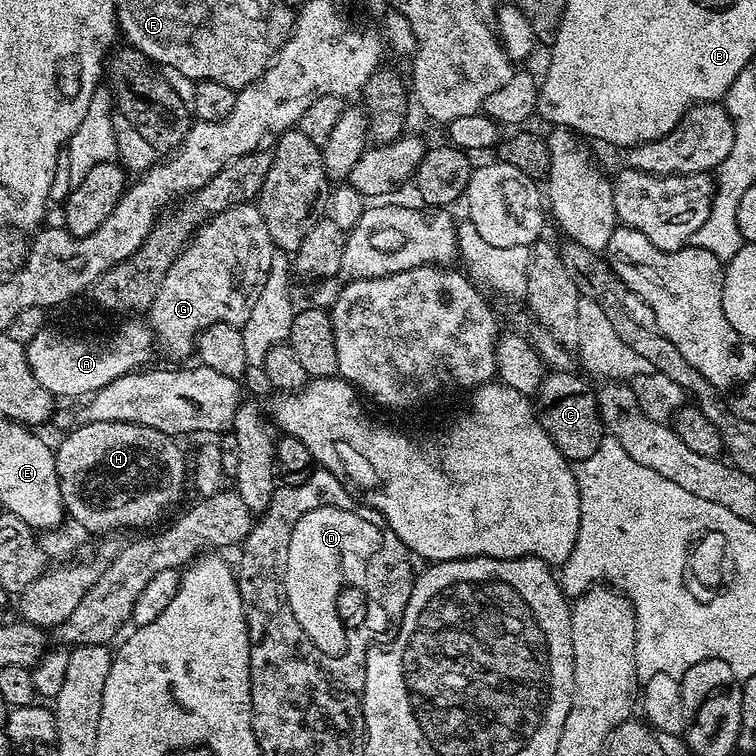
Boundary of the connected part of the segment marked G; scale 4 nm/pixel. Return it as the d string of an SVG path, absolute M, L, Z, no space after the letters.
M255 203L232 204L226 210L217 212L207 224L201 225L188 241L174 266L170 266L154 298L150 309L150 324L159 343L161 340L172 356L192 356L197 347L197 337L208 327L215 323L230 323L235 326L247 323L258 296L266 286L273 255L274 245L270 230L266 230L266 222Z

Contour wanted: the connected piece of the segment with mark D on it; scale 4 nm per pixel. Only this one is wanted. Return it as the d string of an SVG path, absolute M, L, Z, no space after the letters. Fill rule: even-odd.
M319 507L304 514L291 530L290 546L287 547L286 562L286 592L290 602L290 608L294 611L294 618L306 631L307 637L324 654L330 654L334 658L343 657L344 633L340 632L340 622L336 620L336 612L332 612L332 600L336 600L336 588L340 584L352 584L352 580L360 580L363 576L364 560L367 560L368 552L372 544L376 543L376 531L373 531L363 520L357 519L356 514L349 510L334 507Z

